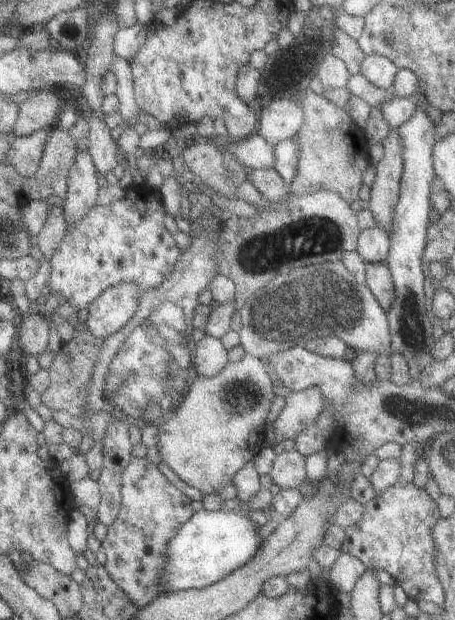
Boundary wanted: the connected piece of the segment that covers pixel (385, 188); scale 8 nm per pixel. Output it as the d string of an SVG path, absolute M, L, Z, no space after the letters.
M397 127L389 129L381 144L382 156L375 165L371 166L374 175L366 208L372 214L374 222L388 234L390 220L392 220L392 207L398 198L402 166L402 148L398 140Z

